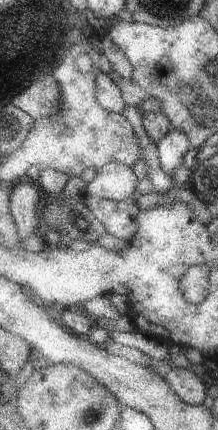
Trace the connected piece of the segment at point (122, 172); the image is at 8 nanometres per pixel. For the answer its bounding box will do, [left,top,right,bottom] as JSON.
[85,163,139,201]

